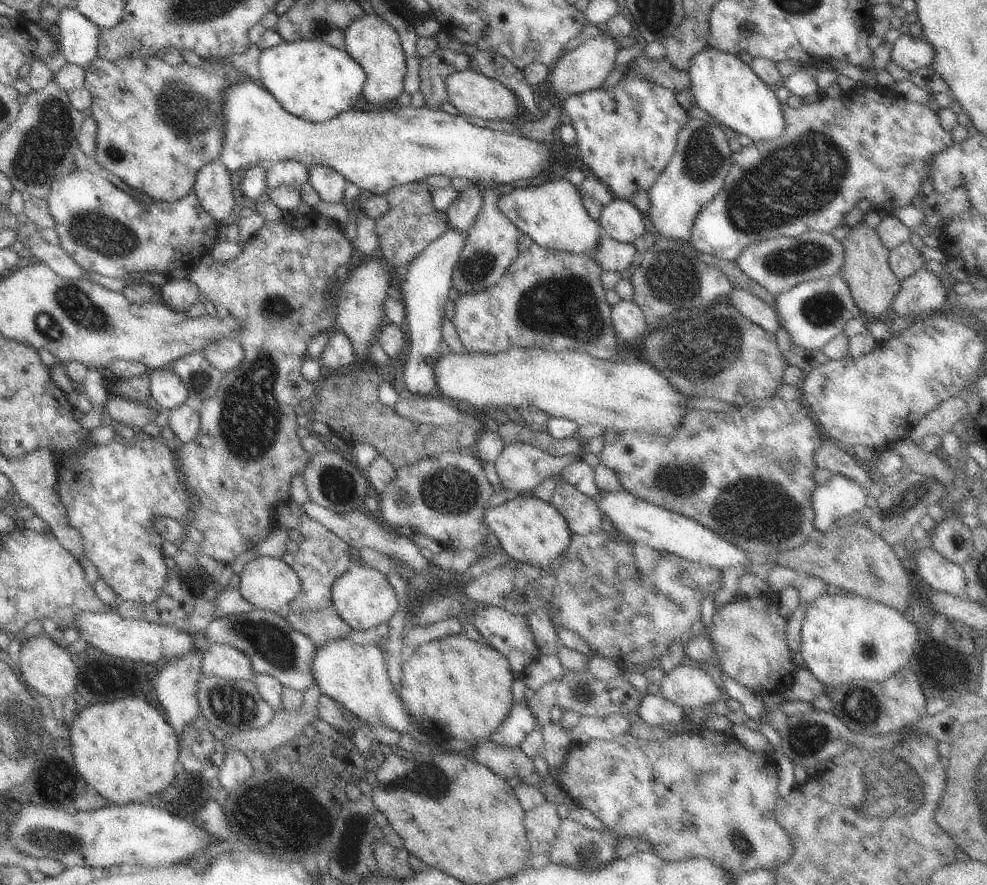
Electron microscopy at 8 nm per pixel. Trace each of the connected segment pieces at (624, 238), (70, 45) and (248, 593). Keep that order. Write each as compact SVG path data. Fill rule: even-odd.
M615 198L601 212L598 223L603 234L618 242L643 245L648 238L642 215L631 201Z
M64 8L59 12L59 52L68 63L88 68L98 56L101 28L75 8Z
M268 556L256 557L248 562L239 577L240 586L237 588L244 596L244 600L248 600L256 609L277 613L288 608L290 602L300 594L302 586L300 576L294 568L288 566L284 560Z

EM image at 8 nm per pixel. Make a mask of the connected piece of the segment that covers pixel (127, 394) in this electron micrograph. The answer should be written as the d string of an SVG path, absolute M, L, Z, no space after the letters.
M143 374L134 378L102 378L110 397L124 398L126 402L138 402L148 406L150 394L151 375Z

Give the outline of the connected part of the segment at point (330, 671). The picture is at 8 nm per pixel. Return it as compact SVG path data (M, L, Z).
M347 638L318 645L312 660L312 676L318 682L321 694L343 704L364 724L382 724L406 734L411 729L410 715L394 692L386 668L382 648L373 644L354 644Z

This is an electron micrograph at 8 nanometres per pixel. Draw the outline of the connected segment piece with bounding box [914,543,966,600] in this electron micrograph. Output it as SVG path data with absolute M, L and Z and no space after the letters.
M929 543L922 546L914 564L916 564L916 572L934 590L962 597L962 600L966 598L966 575L961 565L944 558Z

